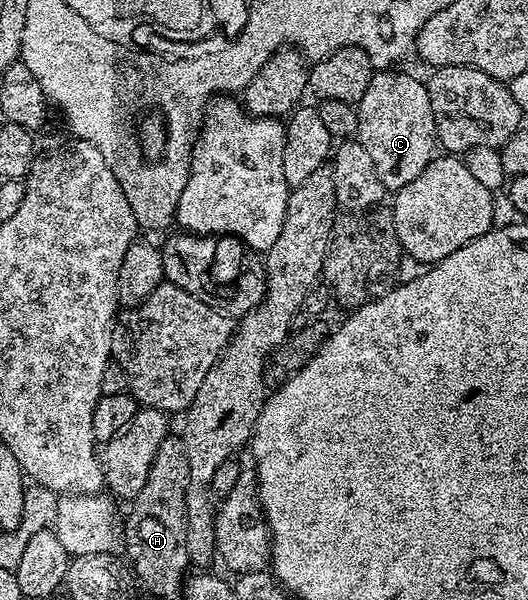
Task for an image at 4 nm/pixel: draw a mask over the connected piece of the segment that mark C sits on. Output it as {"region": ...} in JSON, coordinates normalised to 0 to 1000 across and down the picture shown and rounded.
{"region":[[[761,115],[710,117],[697,148],[689,148],[689,162],[674,173],[676,235],[689,242],[705,267],[705,282],[712,282],[712,295],[720,295],[739,322],[765,315],[773,302],[788,302],[826,258],[818,168],[811,168],[805,137],[754,117]]]}

